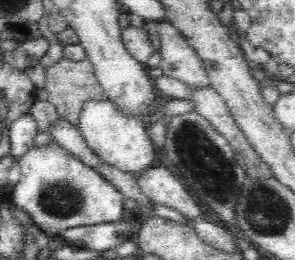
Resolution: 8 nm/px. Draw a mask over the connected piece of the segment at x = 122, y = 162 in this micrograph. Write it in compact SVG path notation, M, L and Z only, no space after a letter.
M90 100L79 116L78 130L87 145L102 162L119 171L137 175L153 165L155 149L147 132L147 122L139 116L125 116L118 112L118 107L109 100Z

